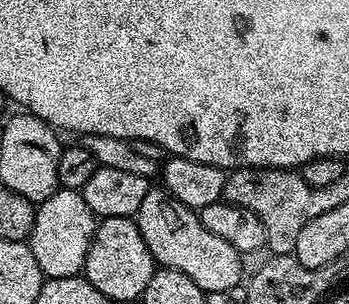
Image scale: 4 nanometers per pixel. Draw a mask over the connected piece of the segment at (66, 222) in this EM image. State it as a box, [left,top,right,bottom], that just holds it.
[26,187,97,278]

